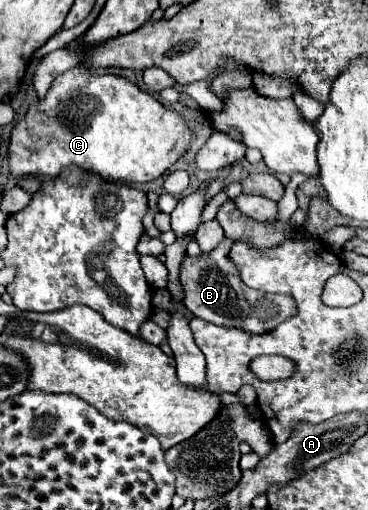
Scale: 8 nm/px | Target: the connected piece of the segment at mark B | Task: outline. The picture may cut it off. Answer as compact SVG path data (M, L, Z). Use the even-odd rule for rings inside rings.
M224 240L216 250L200 254L200 256L184 256L182 270L180 270L180 282L184 288L184 306L202 320L208 320L212 324L220 324L224 328L238 328L244 332L254 334L266 334L272 328L276 328L286 316L296 312L294 300L290 296L280 294L264 294L254 292L254 304L246 298L248 286L240 282L240 272L236 270L236 264L232 264L228 252L230 252L232 240Z

